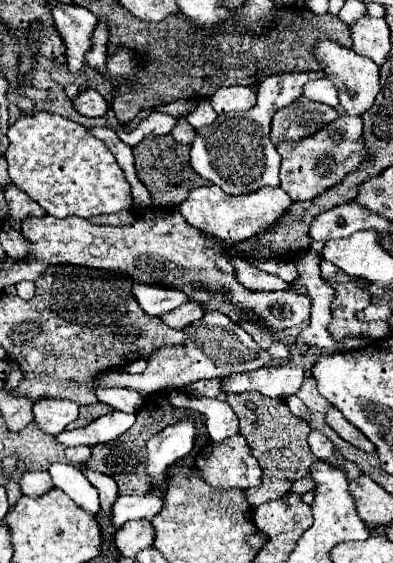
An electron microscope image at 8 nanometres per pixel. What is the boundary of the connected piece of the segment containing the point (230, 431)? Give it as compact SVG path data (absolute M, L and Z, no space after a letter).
M170 389L168 392L169 402L173 402L176 408L197 410L207 416L205 426L213 442L221 442L239 432L237 416L223 400L190 395L182 389Z

